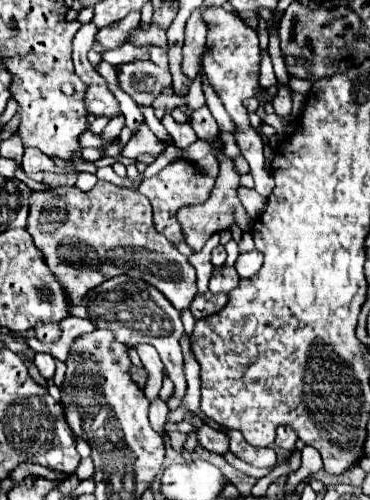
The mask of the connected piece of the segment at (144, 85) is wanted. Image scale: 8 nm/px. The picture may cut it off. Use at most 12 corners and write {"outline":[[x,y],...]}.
{"outline":[[152,61],[118,69],[122,89],[144,107],[172,87]]}

